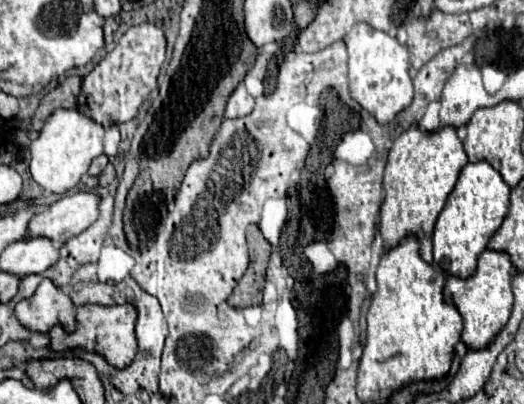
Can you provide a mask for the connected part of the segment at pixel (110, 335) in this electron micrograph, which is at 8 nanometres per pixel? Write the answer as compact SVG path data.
M88 305L92 311L80 311L76 315L78 329L74 333L66 333L60 325L50 329L50 349L60 353L68 349L84 349L90 353L102 355L112 367L124 369L132 363L136 353L136 335L134 335L134 323L136 323L136 309L132 305L120 305L120 307L100 307L100 305Z

